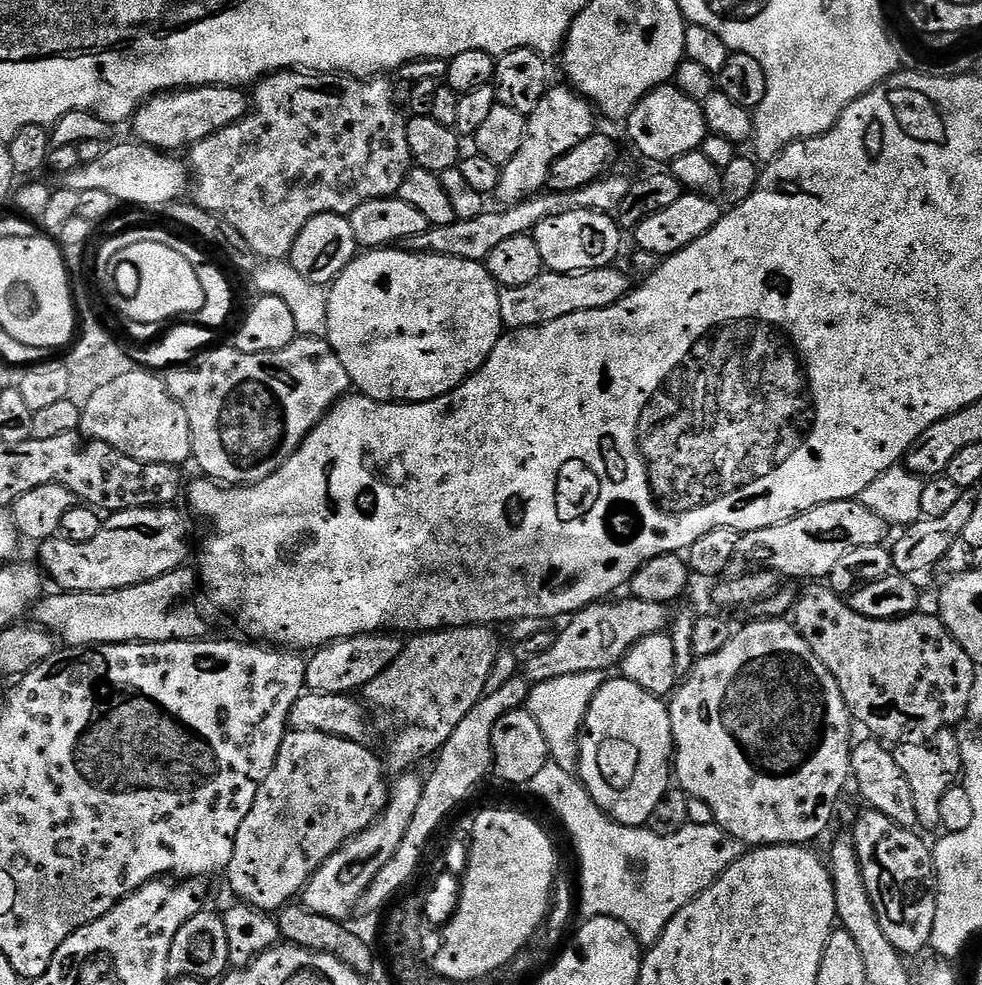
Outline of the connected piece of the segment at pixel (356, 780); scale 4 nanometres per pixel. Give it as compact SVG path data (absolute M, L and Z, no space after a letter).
M289 730L284 733L284 741L276 755L274 770L270 770L270 778L260 784L258 798L254 798L254 806L250 806L250 814L246 814L246 819L242 821L242 826L238 826L238 834L234 842L234 858L230 858L230 866L226 873L228 884L232 887L232 892L236 895L237 901L246 903L252 908L257 908L260 912L269 914L279 913L280 909L287 908L303 893L304 887L310 882L310 878L322 865L329 860L346 841L353 840L360 832L364 832L375 822L384 811L388 804L388 794L390 791L389 781L384 781L386 777L386 768L382 763L381 757L376 756L359 740L347 740L338 738L330 734L322 734L314 730Z

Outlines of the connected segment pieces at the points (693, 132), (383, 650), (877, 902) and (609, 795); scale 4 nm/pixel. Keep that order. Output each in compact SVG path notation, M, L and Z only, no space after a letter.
M661 86L647 92L626 118L627 124L633 146L648 160L671 162L682 154L697 151L710 135L701 101L686 98L675 86Z
M371 632L369 636L351 636L335 640L332 644L315 649L307 657L304 687L307 691L318 694L346 696L359 693L370 682L374 682L374 678L378 678L378 674L382 674L382 670L386 670L386 666L390 666L390 662L394 662L398 654L402 654L404 646L405 641L399 635L379 632Z
M864 810L856 820L856 833L850 836L862 866L862 882L866 882L866 894L870 894L870 902L874 902L874 914L878 914L878 922L886 939L905 958L916 956L923 948L927 949L931 945L936 917L936 866L932 863L930 844L920 840L919 834L919 831L898 826L898 822L890 822L886 814Z
M623 678L608 679L602 690L594 694L584 719L584 730L580 733L578 779L592 801L613 820L628 818L624 816L647 817L654 814L654 806L658 806L668 792L673 772L674 745L668 704L661 697L642 690L642 686L634 682Z

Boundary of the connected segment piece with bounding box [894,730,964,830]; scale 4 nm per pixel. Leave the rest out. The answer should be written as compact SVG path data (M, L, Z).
M941 730L923 742L900 742L895 745L896 761L902 774L906 774L906 782L910 782L910 795L914 797L914 811L918 814L918 825L921 829L934 828L936 830L940 828L938 802L942 802L946 790L957 787L964 771L964 763L960 753L962 740L961 737L956 737L954 733L955 731L952 730Z

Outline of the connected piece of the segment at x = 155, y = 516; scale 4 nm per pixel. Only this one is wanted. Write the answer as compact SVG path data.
M169 506L114 512L101 523L98 534L95 538L90 538L90 542L75 544L59 538L43 541L39 545L39 567L46 573L49 581L52 579L56 583L57 589L66 592L109 592L165 576L175 568L181 567L188 556L188 524L184 521L183 514L175 512L176 510L175 507Z

